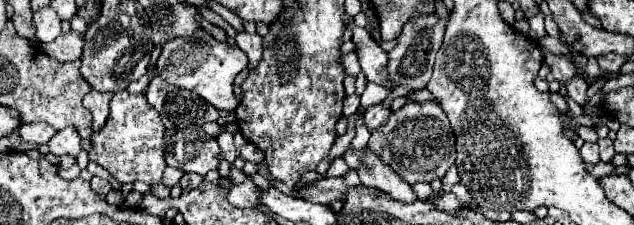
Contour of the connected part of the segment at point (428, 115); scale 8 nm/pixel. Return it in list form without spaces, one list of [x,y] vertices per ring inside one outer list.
[[[435,101],[411,103],[393,111],[389,121],[383,123],[377,131],[371,133],[369,145],[371,151],[383,155],[383,159],[403,177],[407,183],[431,181],[443,177],[449,167],[455,163],[455,135],[449,127],[445,111]]]

